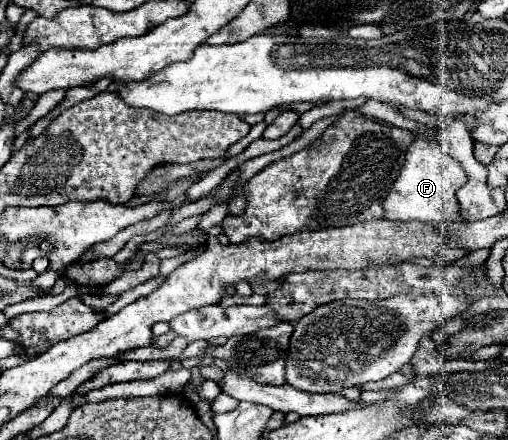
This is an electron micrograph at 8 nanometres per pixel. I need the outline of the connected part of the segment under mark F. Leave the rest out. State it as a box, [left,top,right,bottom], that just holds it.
[383,138,467,222]

